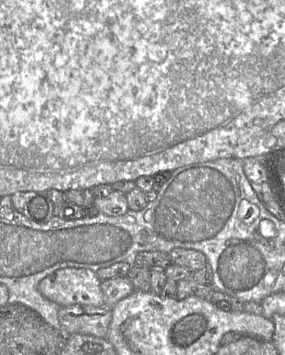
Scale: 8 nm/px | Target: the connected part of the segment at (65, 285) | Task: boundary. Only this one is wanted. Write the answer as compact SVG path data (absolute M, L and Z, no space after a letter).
M63 268L42 279L40 293L61 307L90 305L103 307L101 280L95 271L85 268Z

